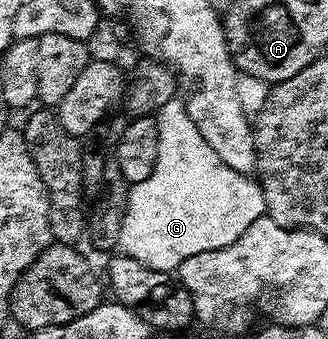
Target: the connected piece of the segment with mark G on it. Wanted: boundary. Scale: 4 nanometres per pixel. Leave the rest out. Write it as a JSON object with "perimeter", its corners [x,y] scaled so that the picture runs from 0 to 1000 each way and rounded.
{"perimeter":[[[552,289],[512,298],[512,310],[476,330],[488,381],[488,463],[476,463],[476,499],[451,534],[427,534],[393,555],[396,578],[384,596],[378,664],[366,676],[360,729],[369,749],[396,752],[442,788],[479,799],[527,802],[573,758],[598,746],[634,746],[707,723],[793,637],[814,631],[811,584],[799,543],[759,513],[707,499],[646,440],[634,416],[598,381],[585,345],[567,330],[567,307]]]}

